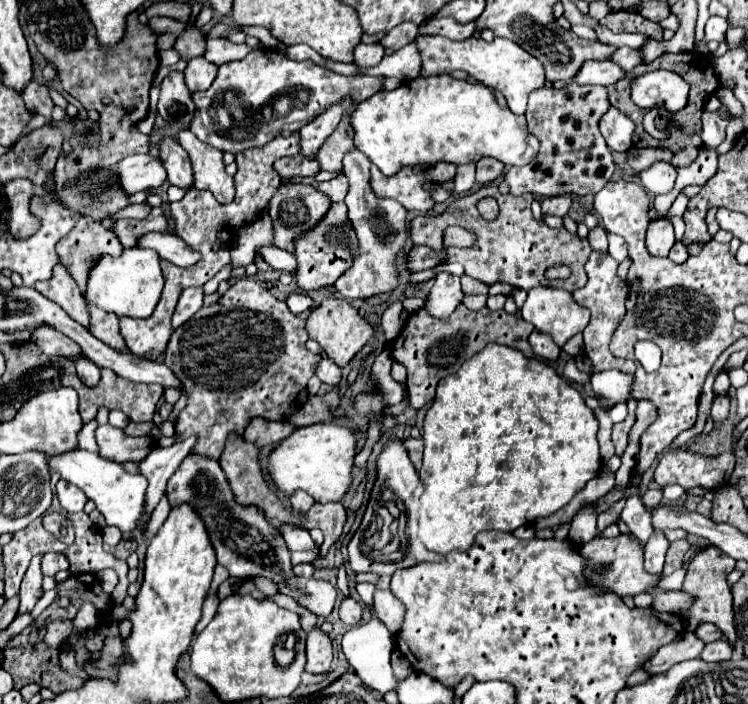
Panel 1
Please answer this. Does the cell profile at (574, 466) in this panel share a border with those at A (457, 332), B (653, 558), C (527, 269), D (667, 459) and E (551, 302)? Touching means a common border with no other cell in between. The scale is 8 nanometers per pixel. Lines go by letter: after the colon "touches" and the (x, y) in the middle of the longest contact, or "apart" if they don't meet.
A: touches (474, 355)
B: apart
C: apart
D: apart
E: apart

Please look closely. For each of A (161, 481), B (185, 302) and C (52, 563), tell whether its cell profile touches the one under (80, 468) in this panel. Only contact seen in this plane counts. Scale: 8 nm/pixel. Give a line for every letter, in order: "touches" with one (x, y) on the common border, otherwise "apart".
A: touches (145, 494)
B: apart
C: apart

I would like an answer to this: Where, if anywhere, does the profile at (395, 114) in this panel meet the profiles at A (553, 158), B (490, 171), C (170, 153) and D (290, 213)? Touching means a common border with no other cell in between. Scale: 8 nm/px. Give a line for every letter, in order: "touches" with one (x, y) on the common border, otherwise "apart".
A: touches (536, 139)
B: touches (493, 158)
C: apart
D: apart

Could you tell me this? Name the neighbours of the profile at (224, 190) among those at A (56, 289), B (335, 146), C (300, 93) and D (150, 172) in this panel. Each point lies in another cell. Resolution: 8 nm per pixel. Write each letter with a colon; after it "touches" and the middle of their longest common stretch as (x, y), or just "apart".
A: apart
B: apart
C: touches (204, 142)
D: apart

